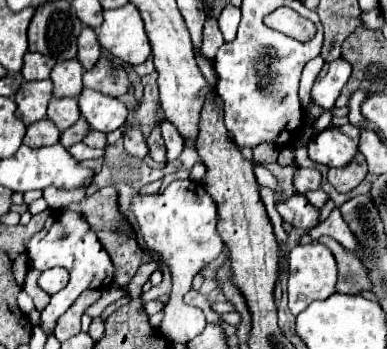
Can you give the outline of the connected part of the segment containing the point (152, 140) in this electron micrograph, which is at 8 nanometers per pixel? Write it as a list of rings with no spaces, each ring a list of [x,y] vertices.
[[[158,121],[158,125],[152,129],[152,133],[148,135],[148,147],[150,147],[150,151],[152,151],[152,159],[154,161],[160,161],[160,163],[164,163],[166,159],[164,159],[164,151],[166,151],[166,147],[164,147],[164,139],[162,139],[162,133],[160,133],[160,121]]]

